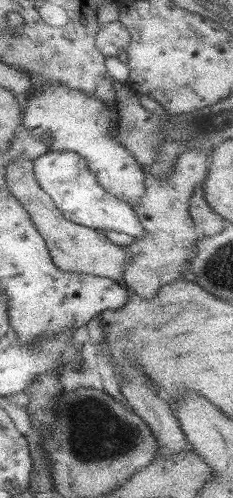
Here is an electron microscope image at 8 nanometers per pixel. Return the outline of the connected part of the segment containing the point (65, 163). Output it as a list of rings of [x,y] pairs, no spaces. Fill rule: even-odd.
[[[49,151],[32,160],[35,182],[55,204],[61,215],[73,223],[103,231],[117,231],[142,237],[144,229],[132,207],[103,192],[86,168],[85,160],[72,151]]]

